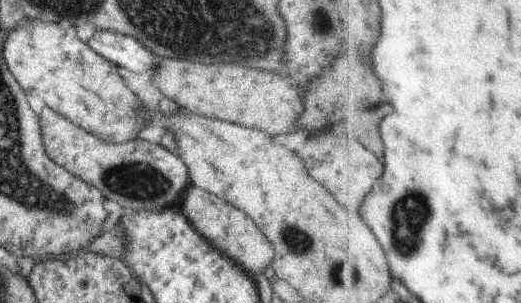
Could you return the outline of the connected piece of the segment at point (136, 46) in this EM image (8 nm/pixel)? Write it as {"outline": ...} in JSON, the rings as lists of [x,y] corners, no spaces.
{"outline":[[[98,29],[87,44],[99,56],[131,72],[153,72],[158,65],[156,54],[133,36],[123,33]]]}

